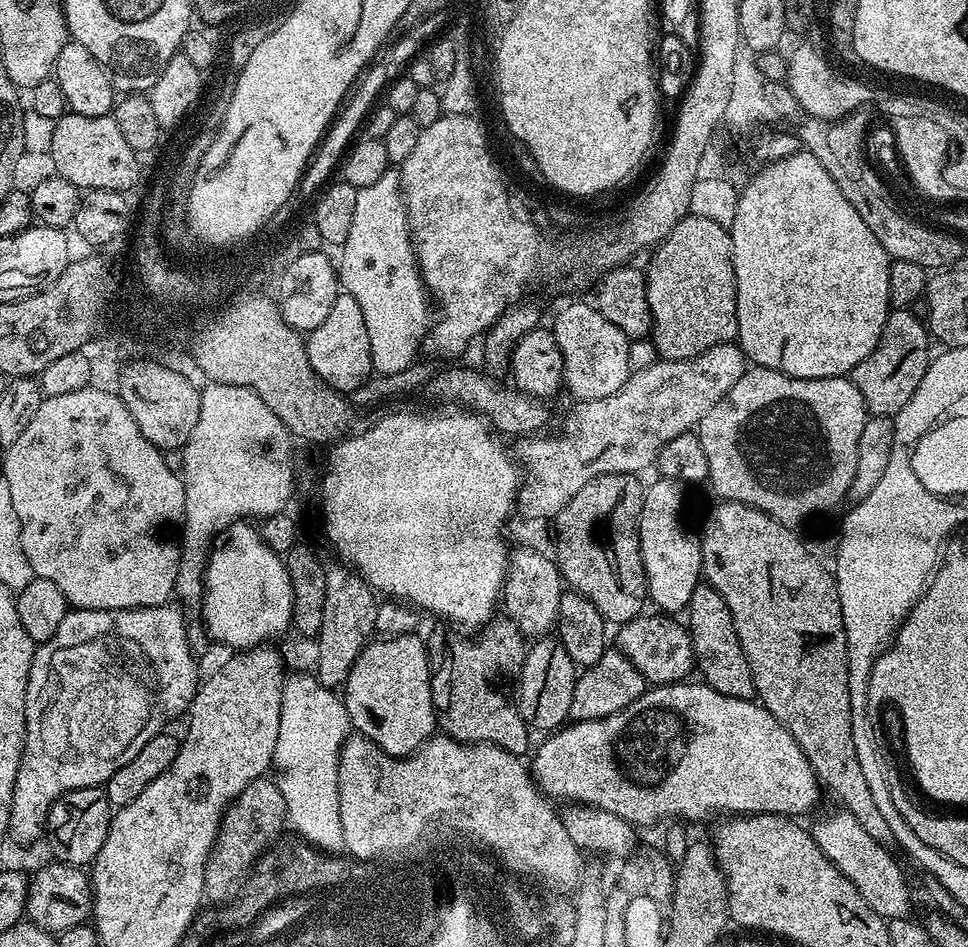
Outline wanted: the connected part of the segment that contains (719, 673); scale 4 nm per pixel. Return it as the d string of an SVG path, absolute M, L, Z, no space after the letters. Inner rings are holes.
M707 582L696 585L686 609L686 627L691 632L695 671L700 671L699 679L709 684L718 694L726 694L730 698L750 700L756 696L754 678L750 674L750 666L742 654L742 646L738 642L738 634L734 630L734 618L730 618L730 606L722 602L722 594Z

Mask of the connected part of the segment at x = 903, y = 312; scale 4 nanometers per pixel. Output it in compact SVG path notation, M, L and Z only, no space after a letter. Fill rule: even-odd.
M892 308L889 311L878 346L874 346L872 353L862 358L862 362L858 362L856 369L850 373L872 416L894 417L910 401L914 390L918 390L918 382L922 382L922 374L926 374L928 369L928 340L930 333L925 321L912 308Z

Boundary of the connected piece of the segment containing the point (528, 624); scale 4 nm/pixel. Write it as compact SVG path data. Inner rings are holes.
M513 547L509 551L508 568L504 571L502 608L508 611L505 612L507 619L518 626L525 638L544 638L555 629L561 595L560 570L551 555L543 556L536 548Z

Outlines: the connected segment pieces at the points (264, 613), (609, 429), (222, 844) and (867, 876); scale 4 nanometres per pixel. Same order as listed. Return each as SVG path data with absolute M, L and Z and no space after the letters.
M252 522L231 524L215 537L204 566L204 631L228 650L259 648L293 627L294 592L281 553L266 546L259 527Z
M729 342L710 346L702 354L689 360L657 359L648 368L635 369L628 381L610 398L582 400L568 412L560 432L553 436L545 434L528 434L517 448L514 456L522 469L522 483L518 493L518 512L528 520L551 521L590 482L602 474L643 473L643 468L651 469L656 463L658 454L666 442L674 442L683 432L691 432L699 425L700 419L718 403L725 394L742 378L746 371L746 357L739 343Z
M272 778L250 782L250 786L246 786L246 790L242 790L242 794L238 794L238 798L228 805L204 871L204 885L213 897L218 900L229 897L235 888L244 883L252 865L277 843L279 836L276 835L286 828L287 814L282 790L278 790Z
M835 810L824 816L816 825L811 825L812 837L818 842L822 854L838 866L838 870L866 898L866 906L884 917L885 921L902 920L908 912L908 880L904 872L892 861L892 852L884 848L862 826L858 826L858 818L843 810Z

